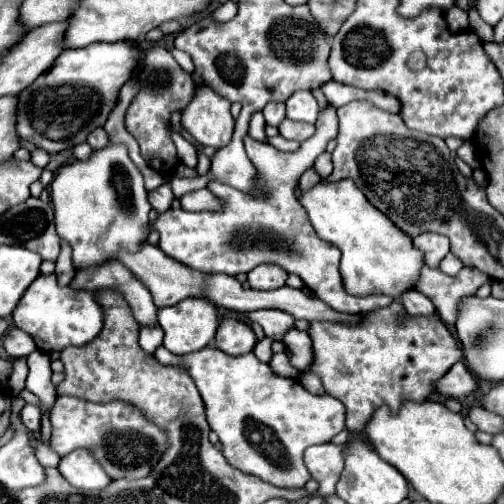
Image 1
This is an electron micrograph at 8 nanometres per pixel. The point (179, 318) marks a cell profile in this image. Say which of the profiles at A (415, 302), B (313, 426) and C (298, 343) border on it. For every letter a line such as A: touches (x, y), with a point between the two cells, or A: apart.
A: apart
B: touches (185, 353)
C: apart

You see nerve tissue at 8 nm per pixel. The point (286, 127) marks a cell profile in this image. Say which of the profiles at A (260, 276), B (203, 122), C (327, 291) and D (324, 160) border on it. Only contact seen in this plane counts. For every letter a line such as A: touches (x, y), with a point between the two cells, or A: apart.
A: apart
B: apart
C: touches (310, 135)
D: apart

